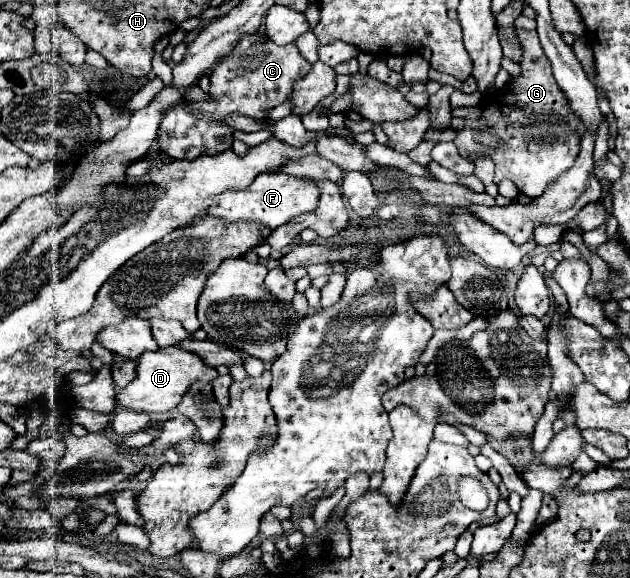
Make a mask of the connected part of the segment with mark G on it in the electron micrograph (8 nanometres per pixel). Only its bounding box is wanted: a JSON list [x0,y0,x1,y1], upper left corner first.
[455,30,585,198]

